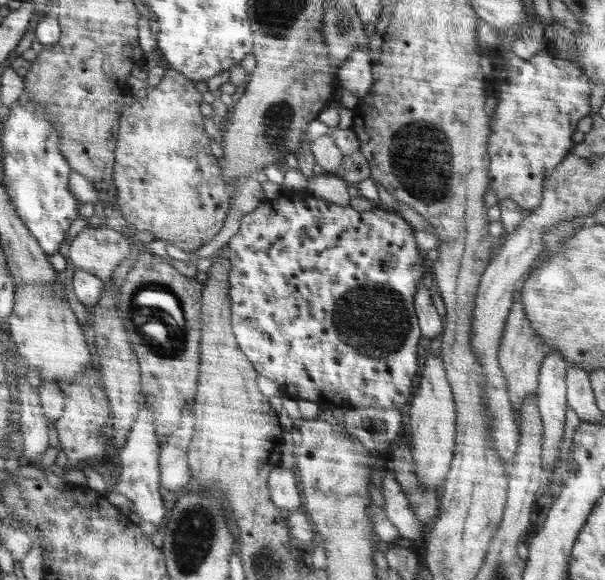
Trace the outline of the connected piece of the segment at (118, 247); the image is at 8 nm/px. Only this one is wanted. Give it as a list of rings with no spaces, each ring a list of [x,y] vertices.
[[[90,225],[78,233],[68,247],[68,257],[76,268],[98,276],[104,283],[110,281],[112,271],[129,255],[130,239],[116,231],[106,233],[106,239],[98,239],[98,229]]]

